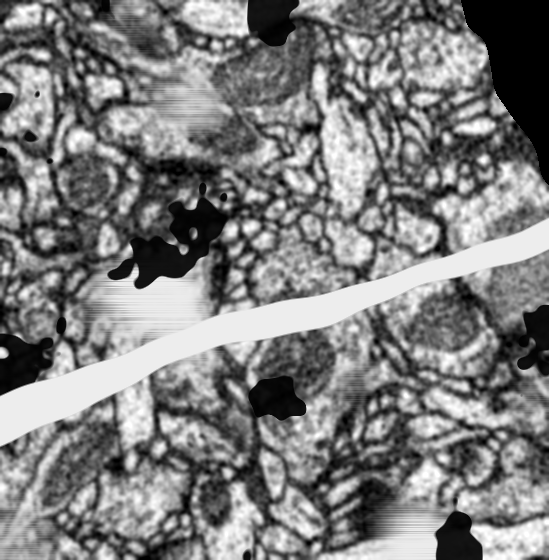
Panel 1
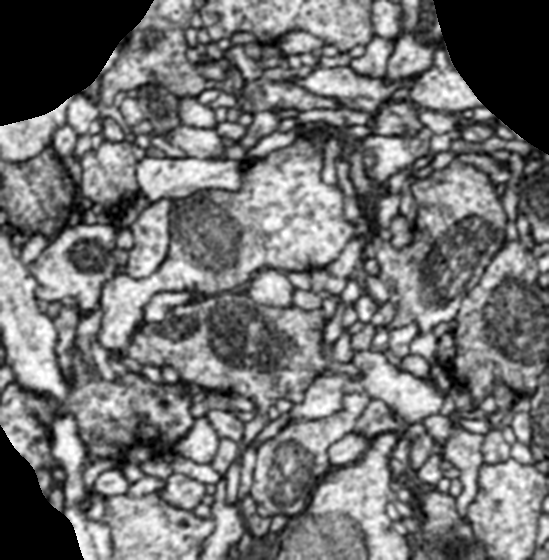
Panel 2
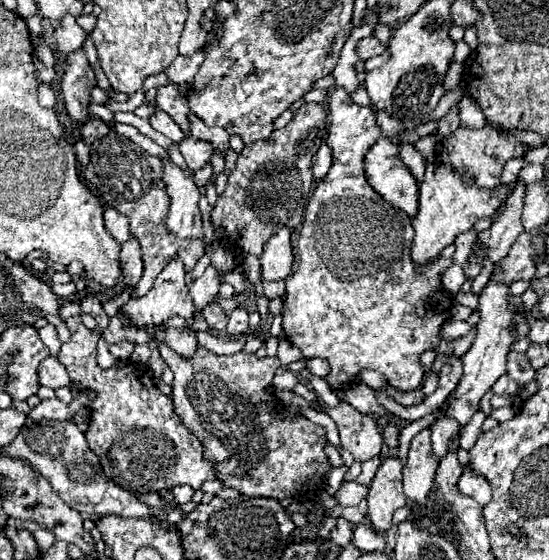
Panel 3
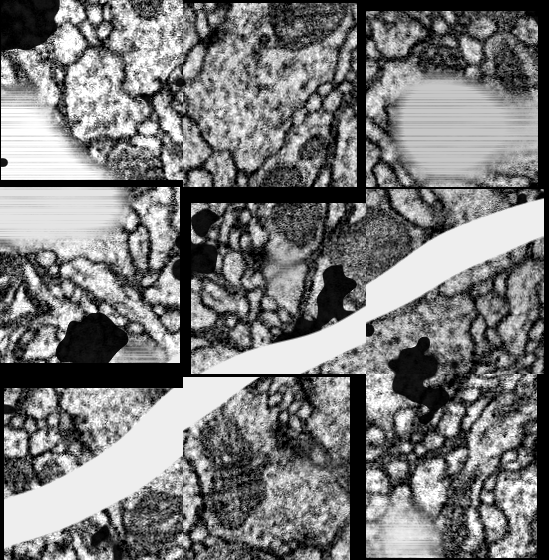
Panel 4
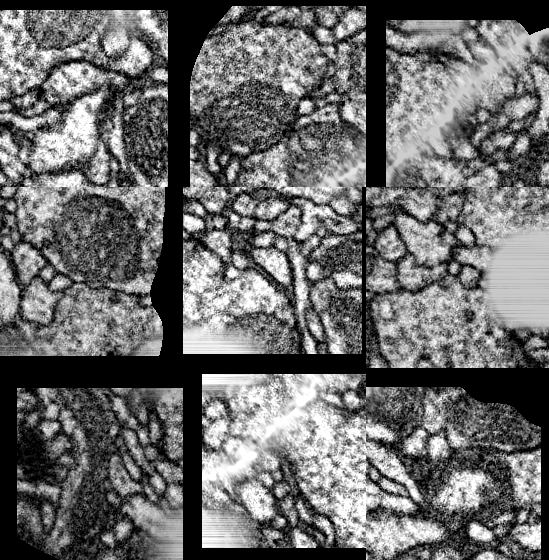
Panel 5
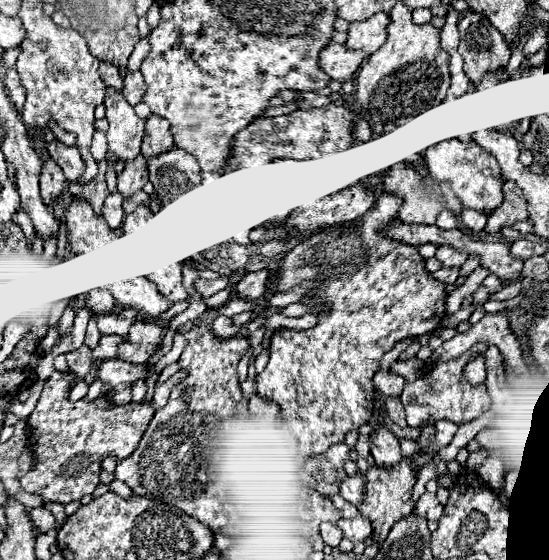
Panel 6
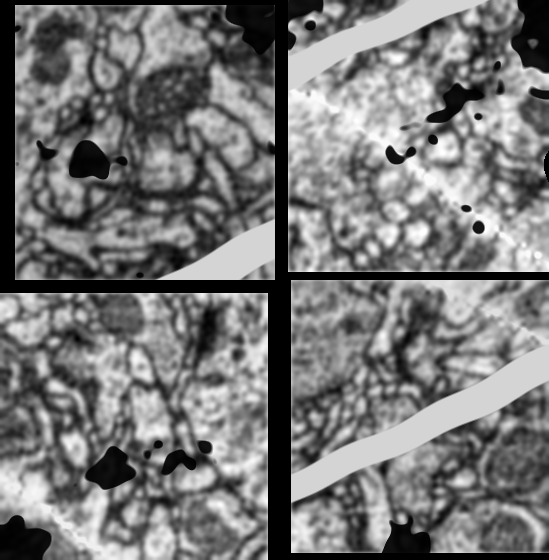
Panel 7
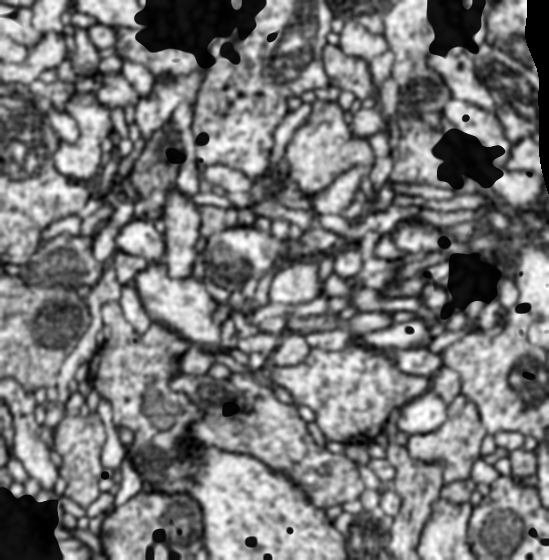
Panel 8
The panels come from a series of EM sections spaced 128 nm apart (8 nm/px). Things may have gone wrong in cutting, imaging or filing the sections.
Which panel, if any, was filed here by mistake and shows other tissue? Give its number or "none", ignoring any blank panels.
none

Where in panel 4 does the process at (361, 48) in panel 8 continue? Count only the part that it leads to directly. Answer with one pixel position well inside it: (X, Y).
(394, 41)

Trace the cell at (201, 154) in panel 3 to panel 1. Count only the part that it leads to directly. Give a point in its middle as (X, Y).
(380, 426)

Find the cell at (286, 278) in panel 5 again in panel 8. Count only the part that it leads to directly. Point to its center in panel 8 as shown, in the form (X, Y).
(294, 284)

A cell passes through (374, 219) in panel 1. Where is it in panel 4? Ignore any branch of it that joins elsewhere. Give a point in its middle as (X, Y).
(138, 247)

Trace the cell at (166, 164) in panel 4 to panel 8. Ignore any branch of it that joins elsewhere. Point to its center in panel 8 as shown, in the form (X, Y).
(154, 112)

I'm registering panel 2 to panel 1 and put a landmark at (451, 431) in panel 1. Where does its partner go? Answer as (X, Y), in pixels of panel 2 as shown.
(200, 486)

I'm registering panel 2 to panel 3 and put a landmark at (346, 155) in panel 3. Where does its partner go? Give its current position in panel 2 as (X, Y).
(154, 285)

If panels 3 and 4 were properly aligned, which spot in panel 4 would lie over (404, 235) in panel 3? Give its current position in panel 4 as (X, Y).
(408, 245)

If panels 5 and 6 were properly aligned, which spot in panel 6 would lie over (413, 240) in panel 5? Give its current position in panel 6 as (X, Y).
(126, 144)

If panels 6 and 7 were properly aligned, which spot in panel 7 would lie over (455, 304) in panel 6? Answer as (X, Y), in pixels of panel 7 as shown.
(495, 30)

